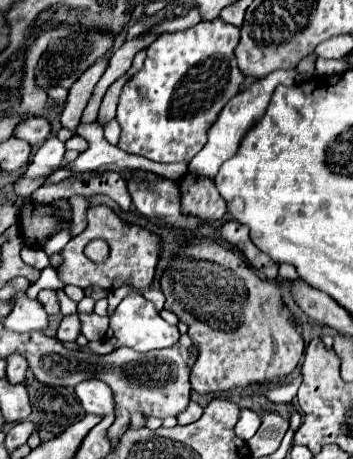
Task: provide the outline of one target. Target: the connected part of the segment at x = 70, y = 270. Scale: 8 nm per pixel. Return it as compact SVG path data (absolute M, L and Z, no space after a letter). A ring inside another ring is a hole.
M97 206L97 208L89 208L87 212L87 228L69 240L69 244L61 250L63 254L63 264L57 270L61 280L65 284L73 284L79 288L87 288L87 286L101 286L105 290L115 290L123 284L133 286L135 290L145 290L149 288L149 284L153 282L153 274L155 274L155 266L157 266L157 254L159 254L159 238L151 232L147 232L145 228L139 226L129 226L123 224L121 218L117 214L113 214L107 206ZM95 238L103 238L109 244L109 256L103 262L91 262L85 254L83 248L95 240Z

